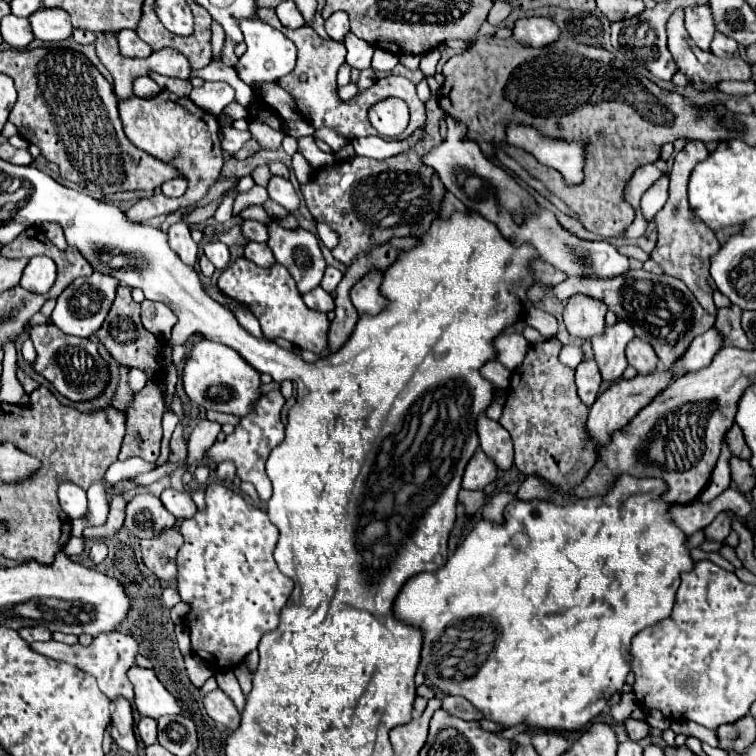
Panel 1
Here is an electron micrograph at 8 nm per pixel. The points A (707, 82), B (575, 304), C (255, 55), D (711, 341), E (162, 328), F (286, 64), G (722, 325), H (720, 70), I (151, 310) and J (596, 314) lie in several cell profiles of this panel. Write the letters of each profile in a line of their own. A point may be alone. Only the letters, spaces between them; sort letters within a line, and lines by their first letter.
A H
B J
C F
D
E I
G

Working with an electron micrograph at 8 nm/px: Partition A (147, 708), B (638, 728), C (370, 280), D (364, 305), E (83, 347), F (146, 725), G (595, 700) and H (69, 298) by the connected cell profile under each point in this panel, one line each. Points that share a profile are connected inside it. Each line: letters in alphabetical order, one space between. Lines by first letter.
A
B
C D
E
F
G
H

